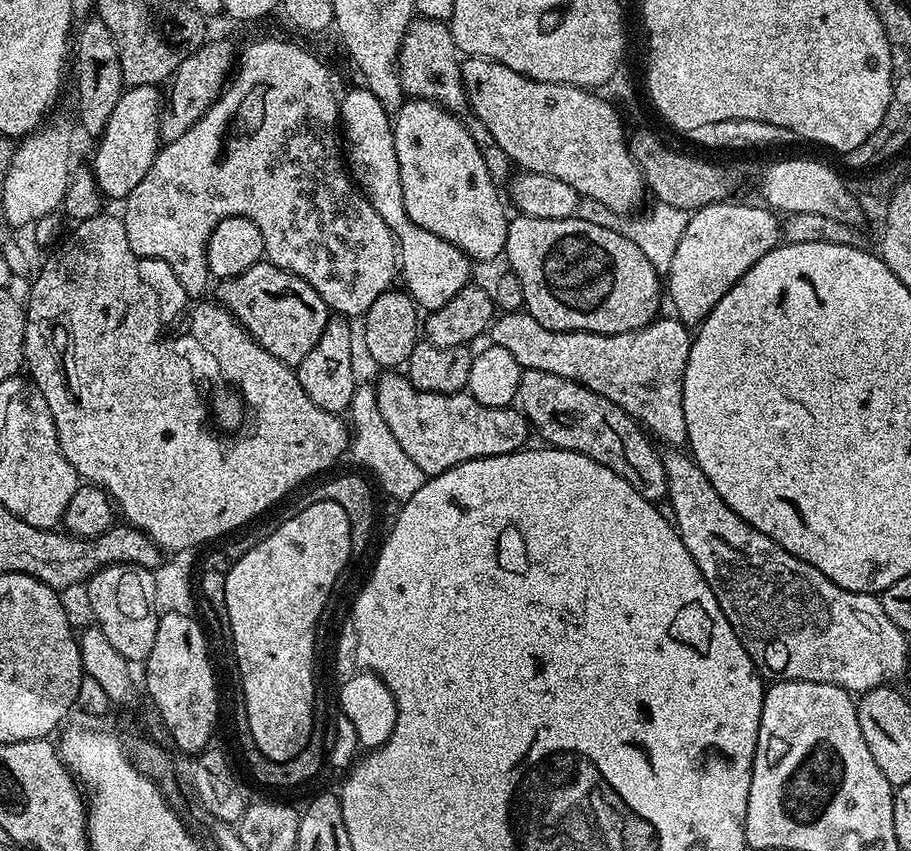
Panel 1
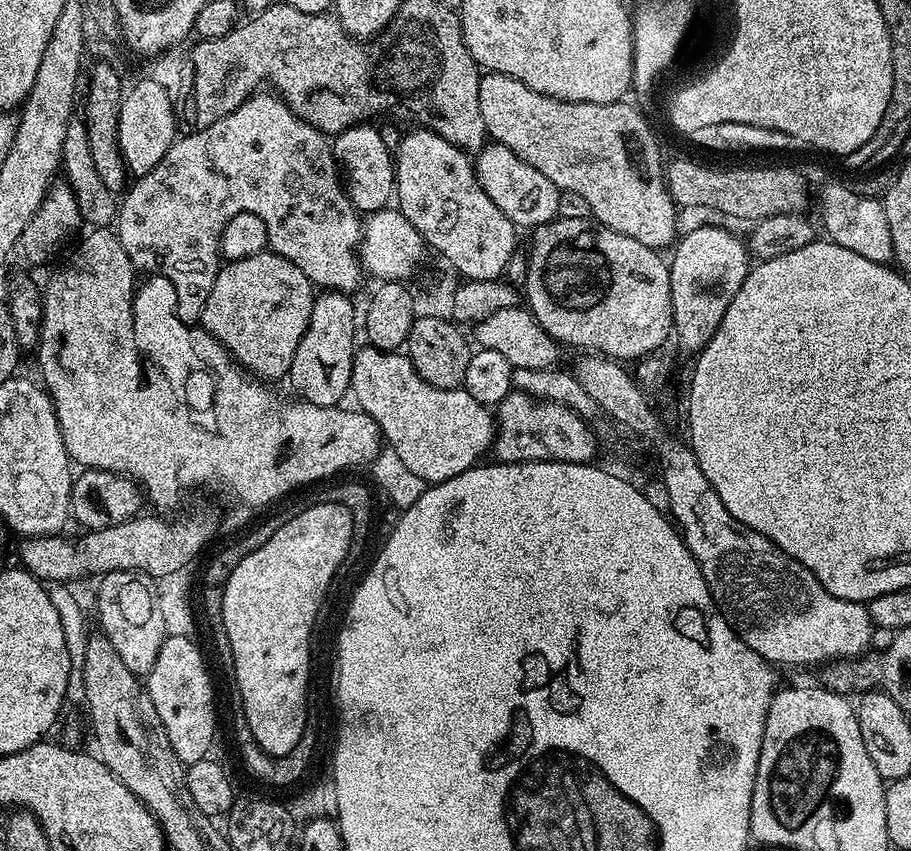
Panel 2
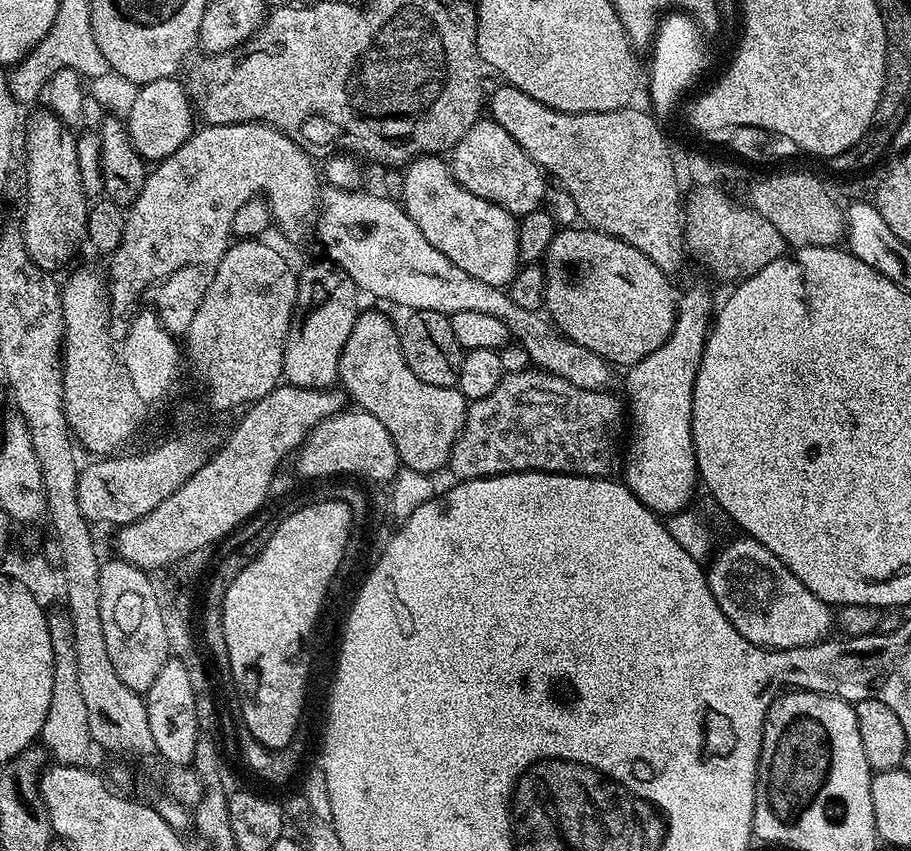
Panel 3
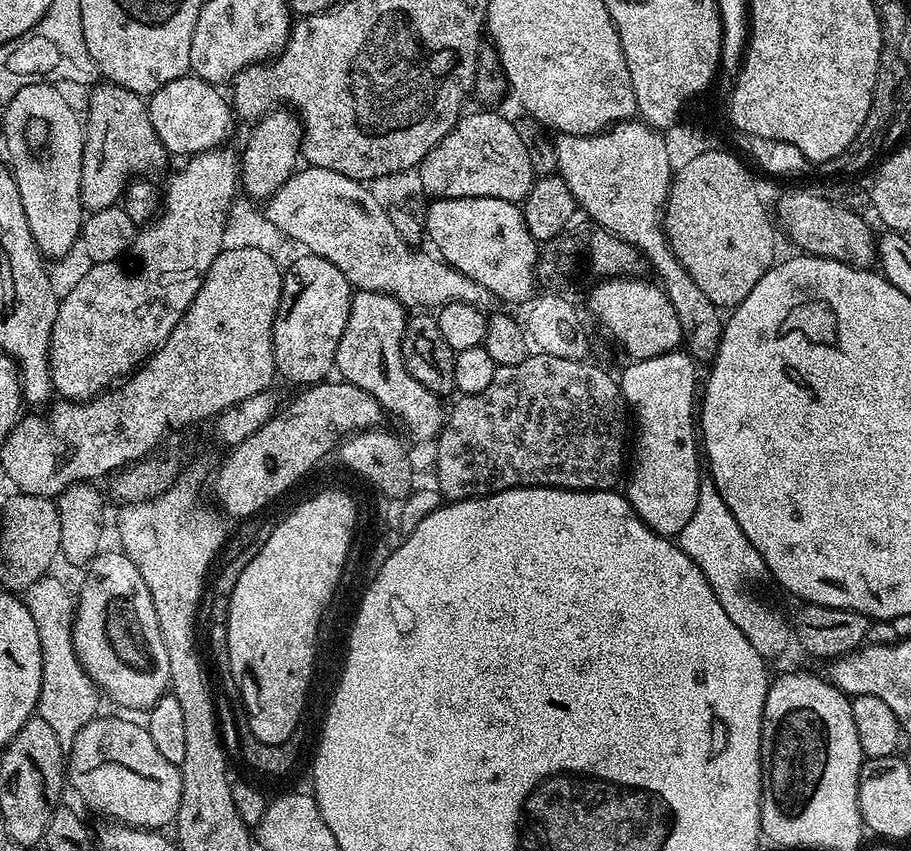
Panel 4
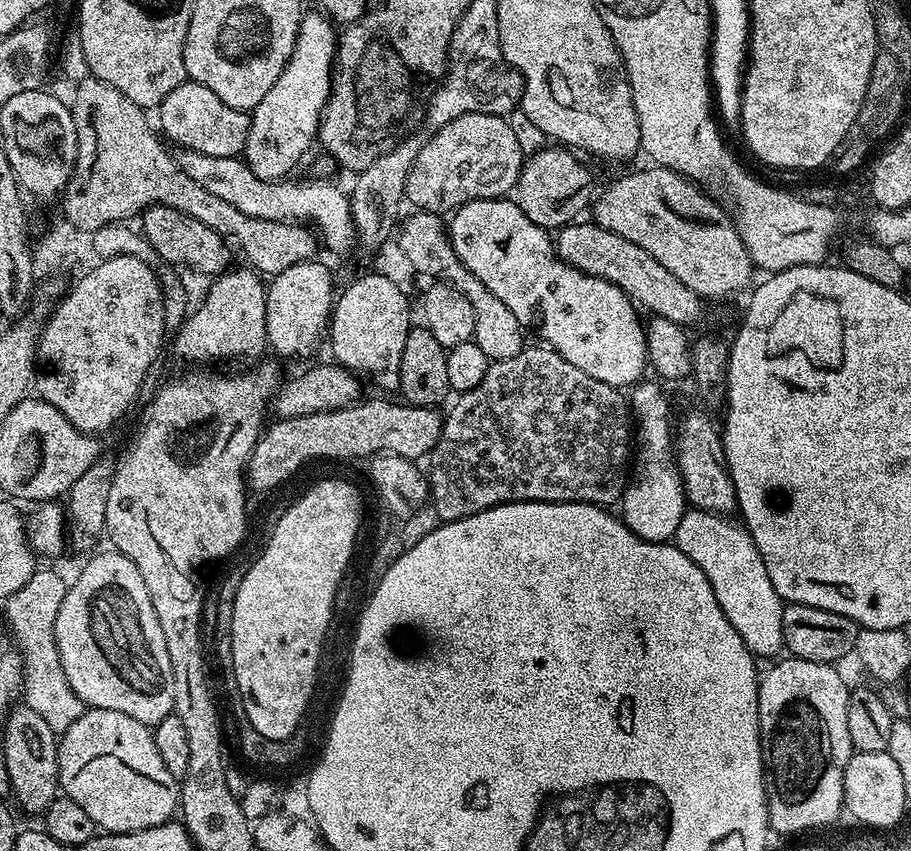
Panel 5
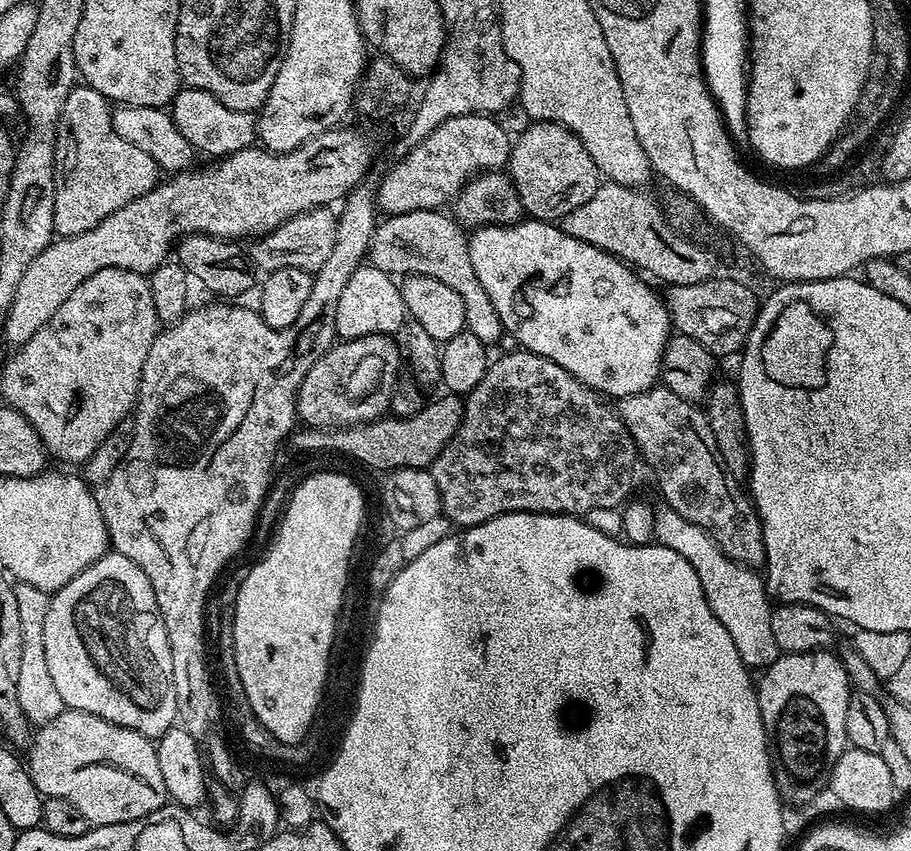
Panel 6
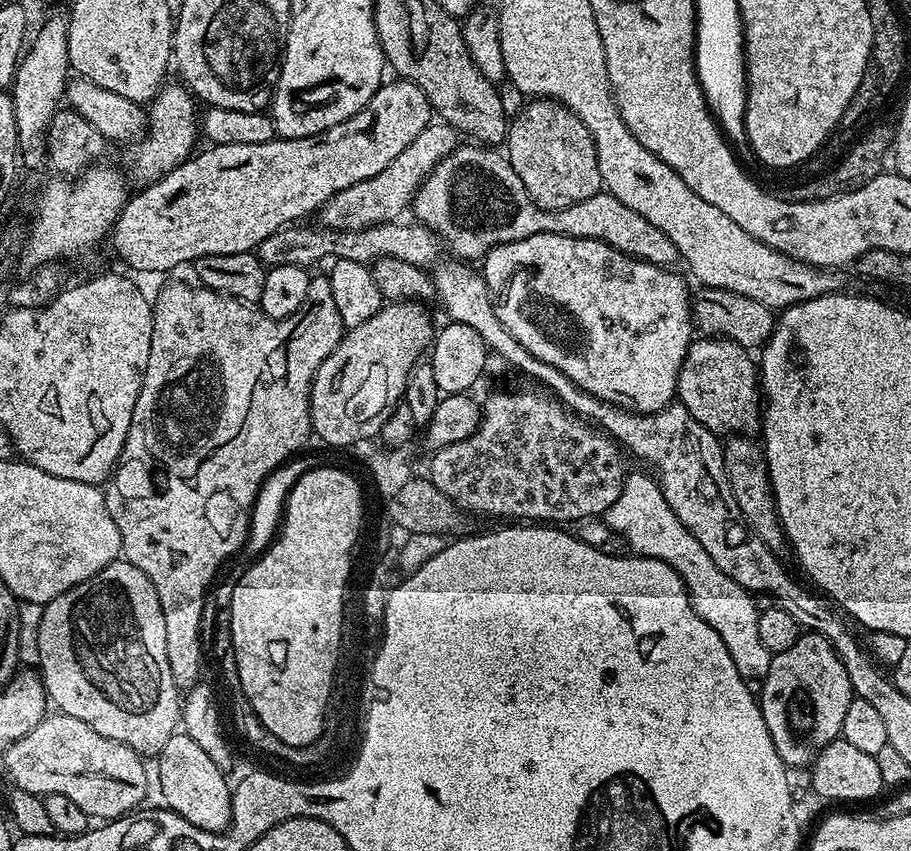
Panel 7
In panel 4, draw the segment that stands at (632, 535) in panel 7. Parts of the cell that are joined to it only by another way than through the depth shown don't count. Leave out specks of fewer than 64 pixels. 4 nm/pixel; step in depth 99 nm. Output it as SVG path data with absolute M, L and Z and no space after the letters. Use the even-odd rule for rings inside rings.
M711 482L700 485L700 501L694 510L690 522L682 526L678 543L683 552L691 558L694 566L702 570L706 582L714 590L718 602L722 602L722 610L730 614L730 622L746 634L750 646L758 650L758 654L765 658L780 656L794 640L794 632L790 627L790 620L782 613L772 610L764 600L759 600L752 593L752 583L761 575L765 575L764 559L754 550L750 538L742 534L742 526L730 514L730 506L722 498L722 494Z

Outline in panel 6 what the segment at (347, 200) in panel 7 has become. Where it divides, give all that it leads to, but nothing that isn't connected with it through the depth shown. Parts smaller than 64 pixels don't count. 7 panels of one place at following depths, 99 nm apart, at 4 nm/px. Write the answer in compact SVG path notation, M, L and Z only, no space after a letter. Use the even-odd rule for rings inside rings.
M473 114L450 118L434 130L418 146L399 157L396 165L384 176L376 188L376 203L388 216L408 211L430 211L451 205L460 189L481 172L500 170L508 163L510 136L499 119L488 114Z

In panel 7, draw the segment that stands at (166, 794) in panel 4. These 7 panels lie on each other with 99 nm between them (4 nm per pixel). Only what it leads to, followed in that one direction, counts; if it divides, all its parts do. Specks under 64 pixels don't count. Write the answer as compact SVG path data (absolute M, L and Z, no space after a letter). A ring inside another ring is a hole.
M63 714L45 716L38 726L34 726L34 730L30 730L30 734L26 734L26 738L18 738L18 742L5 750L2 760L15 787L41 798L62 794L62 798L70 798L70 802L77 804L89 818L96 819L97 816L100 822L119 820L122 816L135 813L143 805L140 803L148 792L148 772L139 752L122 742L114 742L114 738L102 738L94 726L86 726L86 722Z

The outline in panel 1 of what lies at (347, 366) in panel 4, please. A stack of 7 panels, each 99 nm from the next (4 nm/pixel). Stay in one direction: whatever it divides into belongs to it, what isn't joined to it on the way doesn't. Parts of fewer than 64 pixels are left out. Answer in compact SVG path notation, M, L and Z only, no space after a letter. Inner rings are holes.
M385 371L375 381L378 410L382 410L382 418L386 418L386 426L390 426L402 450L406 450L425 477L442 474L462 462L518 452L529 443L530 425L519 407L482 406L467 391L418 390L407 375L398 373Z

